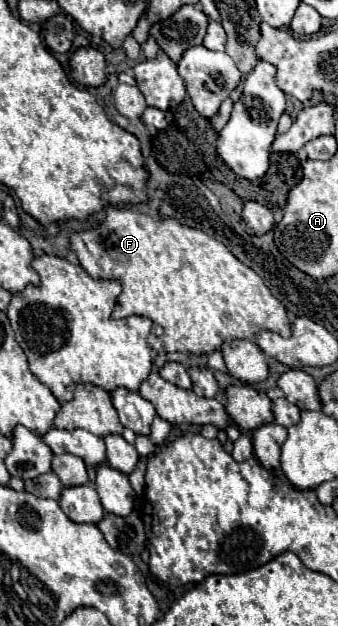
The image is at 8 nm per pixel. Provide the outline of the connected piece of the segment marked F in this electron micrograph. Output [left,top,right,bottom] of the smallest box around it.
[70,205,290,353]

